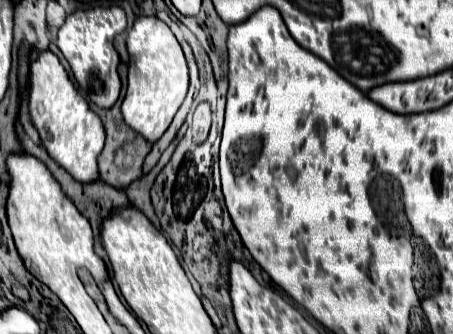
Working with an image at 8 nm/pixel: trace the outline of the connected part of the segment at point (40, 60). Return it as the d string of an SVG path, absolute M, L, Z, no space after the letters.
M50 50L38 54L30 64L30 118L36 126L44 148L50 158L54 158L64 170L68 170L80 182L98 180L96 176L96 156L104 148L104 126L96 112L90 110L88 102L78 94L70 82L58 56Z

